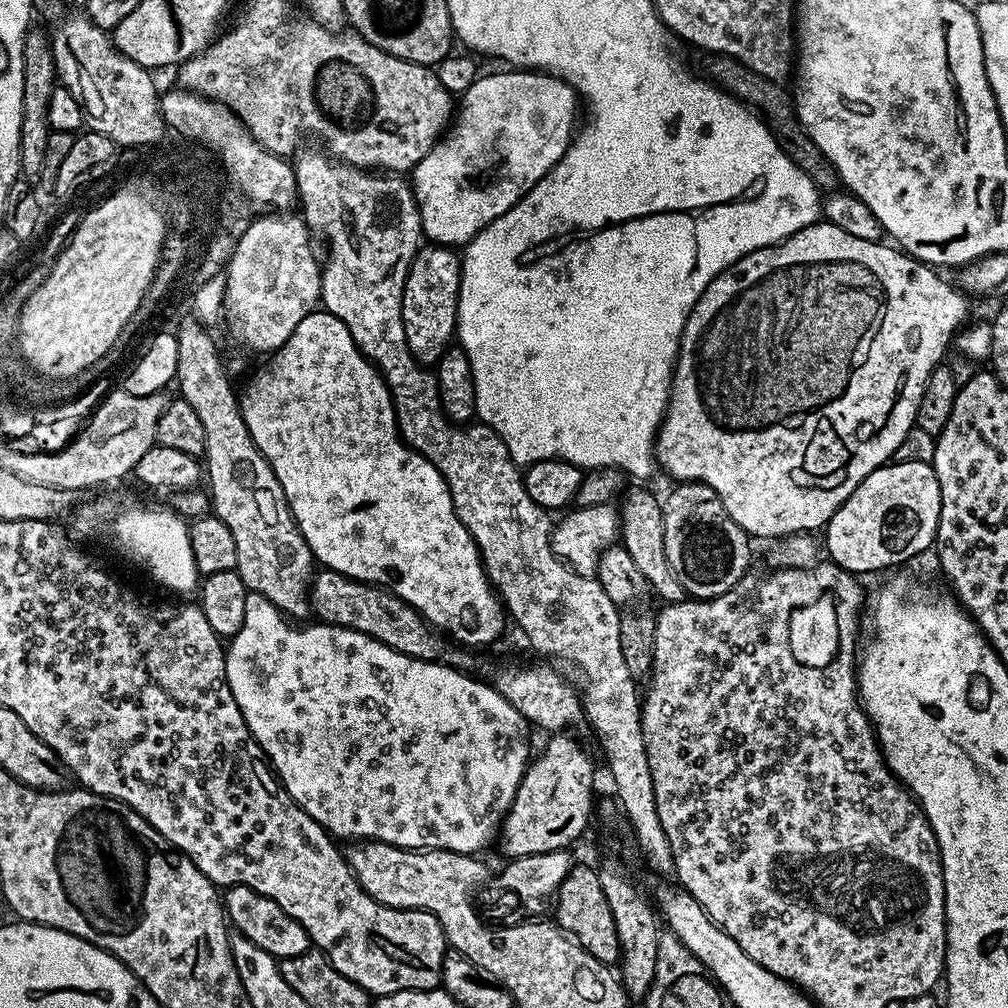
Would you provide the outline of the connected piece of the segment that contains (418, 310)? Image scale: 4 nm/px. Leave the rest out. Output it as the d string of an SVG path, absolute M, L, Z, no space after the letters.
M428 242L417 251L416 259L408 267L400 317L404 344L421 366L436 365L453 343L457 331L456 302L460 294L461 263L461 253L455 247Z

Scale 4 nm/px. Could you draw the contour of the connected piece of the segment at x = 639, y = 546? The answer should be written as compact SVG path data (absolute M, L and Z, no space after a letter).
M636 486L623 497L624 505L619 505L618 515L622 523L620 536L622 546L634 558L634 566L642 570L642 578L646 578L649 589L661 596L661 601L677 604L685 599L686 593L682 582L674 574L670 562L666 558L666 526L664 525L664 506L652 492L647 492L644 486Z

